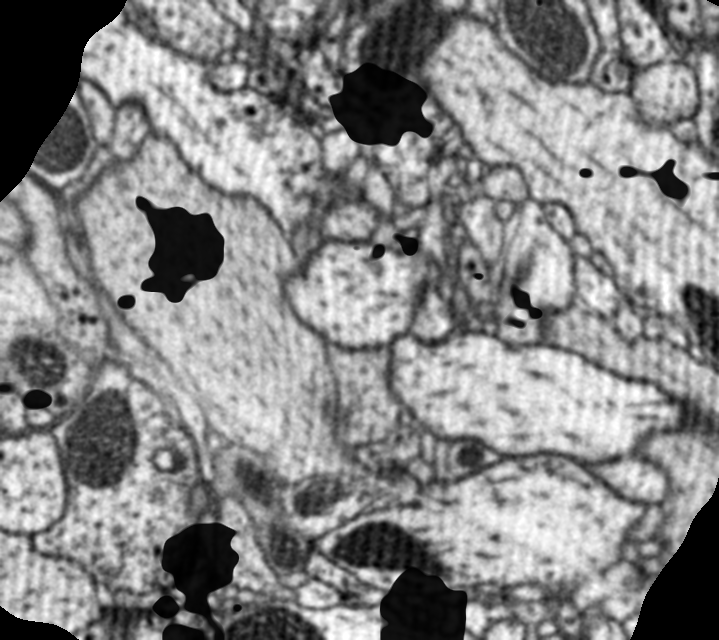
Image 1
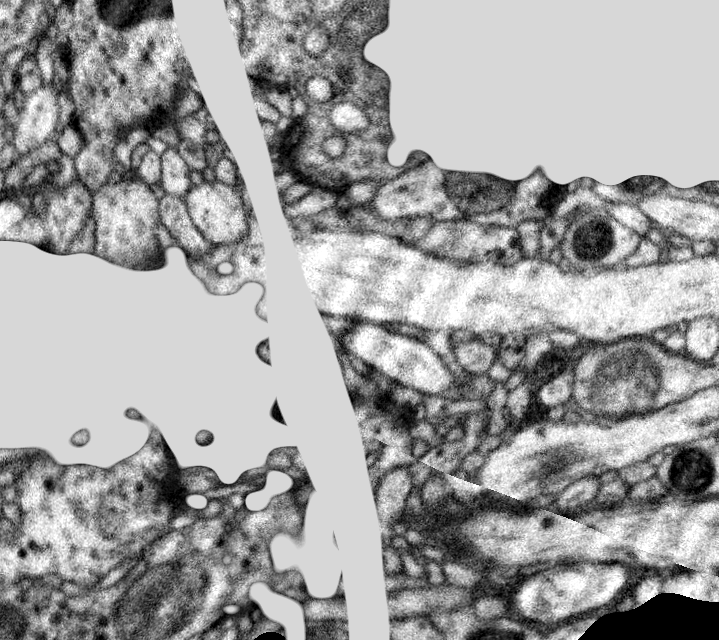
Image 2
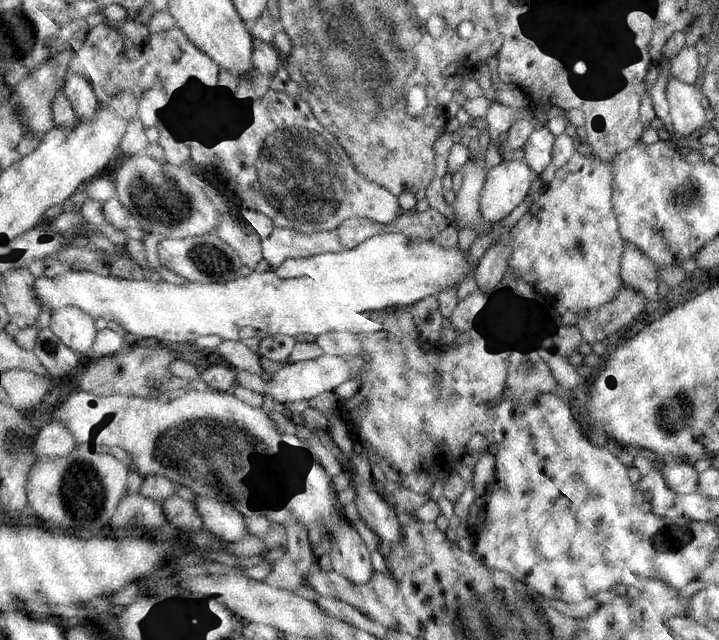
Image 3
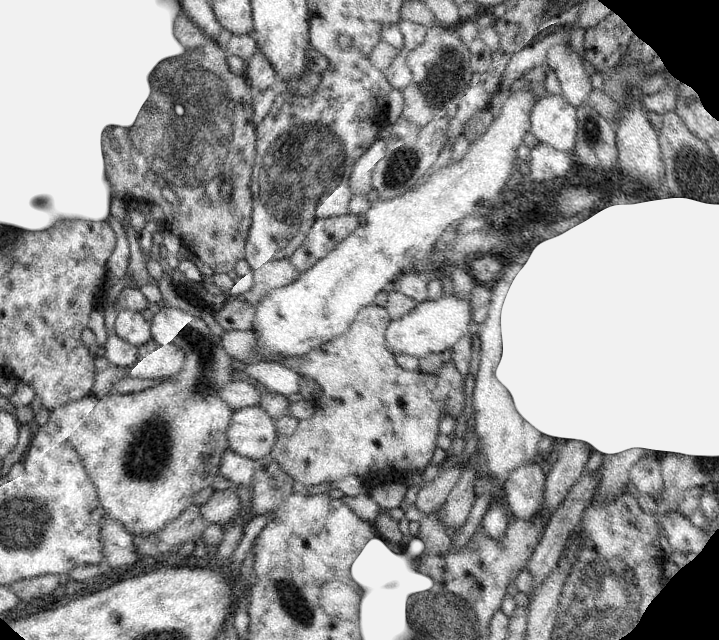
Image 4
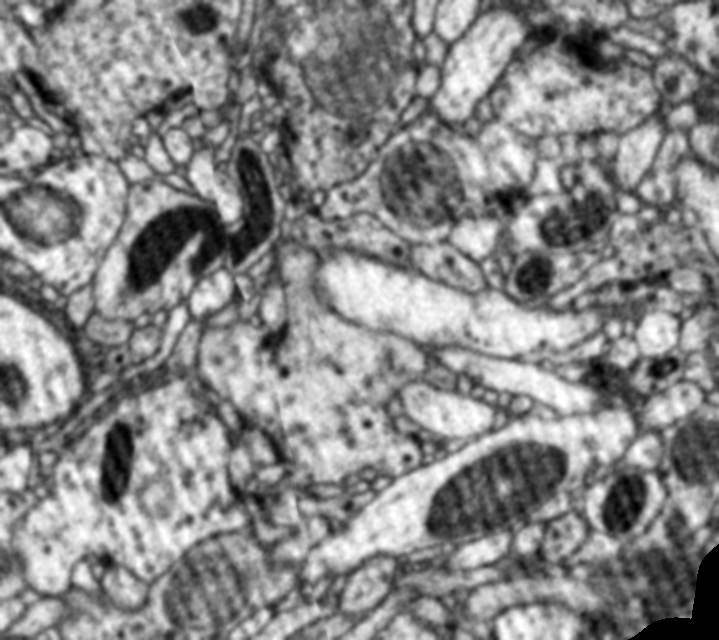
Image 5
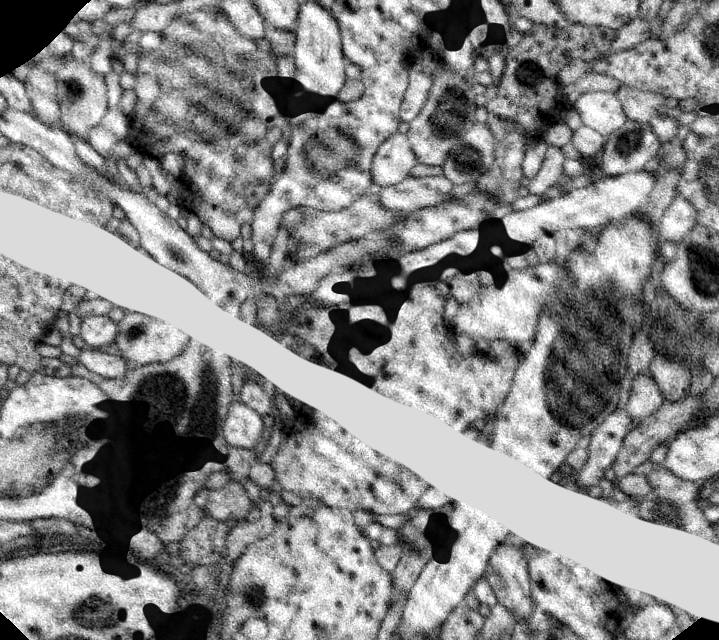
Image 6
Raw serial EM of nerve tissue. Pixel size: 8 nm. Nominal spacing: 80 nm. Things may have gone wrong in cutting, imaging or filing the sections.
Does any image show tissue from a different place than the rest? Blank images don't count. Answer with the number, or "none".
1

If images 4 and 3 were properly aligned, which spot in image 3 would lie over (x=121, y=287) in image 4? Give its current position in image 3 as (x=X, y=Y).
(x=524, y=113)

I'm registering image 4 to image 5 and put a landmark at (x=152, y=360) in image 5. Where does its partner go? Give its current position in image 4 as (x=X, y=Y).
(x=250, y=511)

